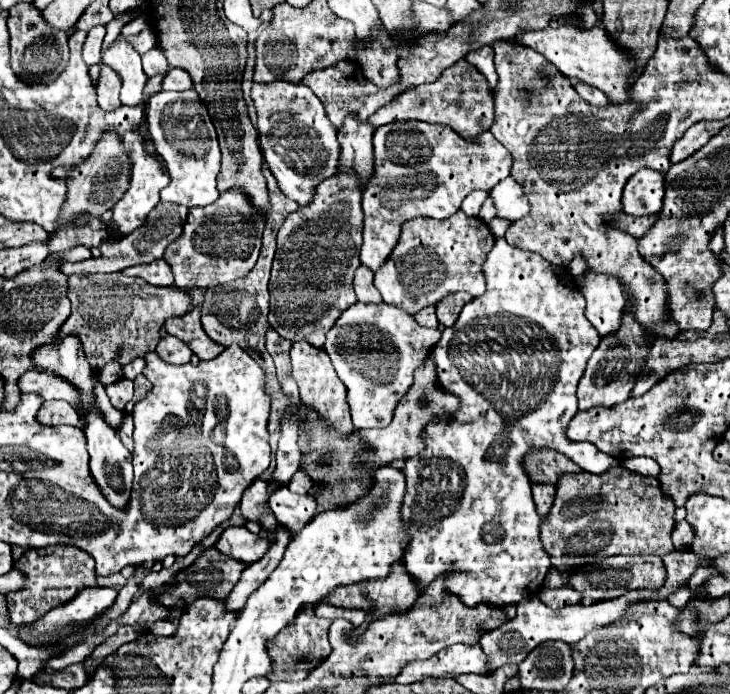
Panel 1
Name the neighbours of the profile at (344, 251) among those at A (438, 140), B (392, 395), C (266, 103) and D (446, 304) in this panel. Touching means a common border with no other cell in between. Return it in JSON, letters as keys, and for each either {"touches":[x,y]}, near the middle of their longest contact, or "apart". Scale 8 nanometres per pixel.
{"A":{"touches":[361,227]},"B":{"touches":[336,321]},"C":{"touches":[315,190]},"D":"apart"}

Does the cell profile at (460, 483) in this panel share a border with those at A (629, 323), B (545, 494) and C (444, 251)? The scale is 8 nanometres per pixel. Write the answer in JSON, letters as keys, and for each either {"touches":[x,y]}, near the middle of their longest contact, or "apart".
{"A":{"touches":[582,374]},"B":{"touches":[534,503]},"C":{"touches":[483,270]}}

